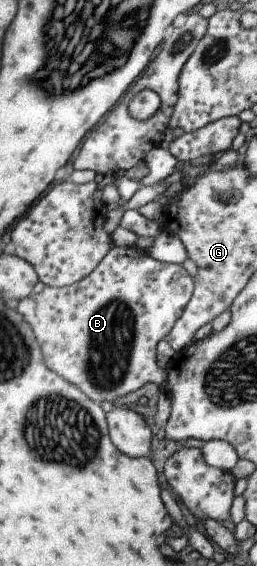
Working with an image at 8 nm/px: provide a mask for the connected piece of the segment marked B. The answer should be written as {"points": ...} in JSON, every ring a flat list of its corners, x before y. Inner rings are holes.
{"points":[[111,245,110,250,100,259,100,262,90,271,82,280,74,284,63,286,62,288,44,287,38,294,30,293,24,297,17,305,16,310,26,319,26,322,31,326,34,336,40,345,40,352,42,352,42,360,46,364,46,368,54,374,58,374,60,378,64,378,66,382,70,382,72,386,76,386,79,392,82,392,88,400,100,404,106,400,113,402,118,397,122,397,130,392,134,392,146,382,158,385,160,388,164,380,166,380,166,373,164,365,159,363,155,358,155,350,157,344,165,338,170,332,174,323,179,320,182,311,185,309,186,303,190,300,193,291,193,282,189,274,183,267,177,264,163,263,154,260,146,250,140,247,127,246,116,247]]}

